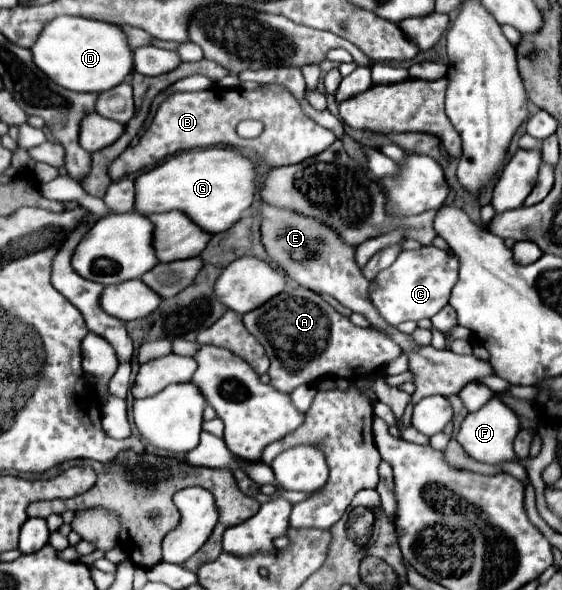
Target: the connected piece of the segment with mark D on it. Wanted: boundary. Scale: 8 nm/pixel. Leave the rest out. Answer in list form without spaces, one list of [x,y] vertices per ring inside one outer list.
[[[56,17],[50,21],[30,47],[34,65],[44,71],[52,81],[70,91],[92,91],[102,93],[108,91],[132,73],[132,49],[120,27],[94,21],[86,17]]]

